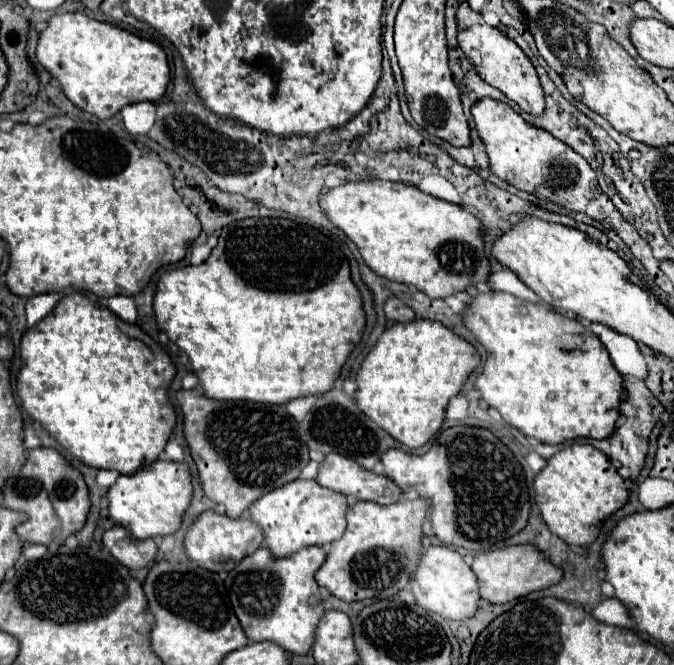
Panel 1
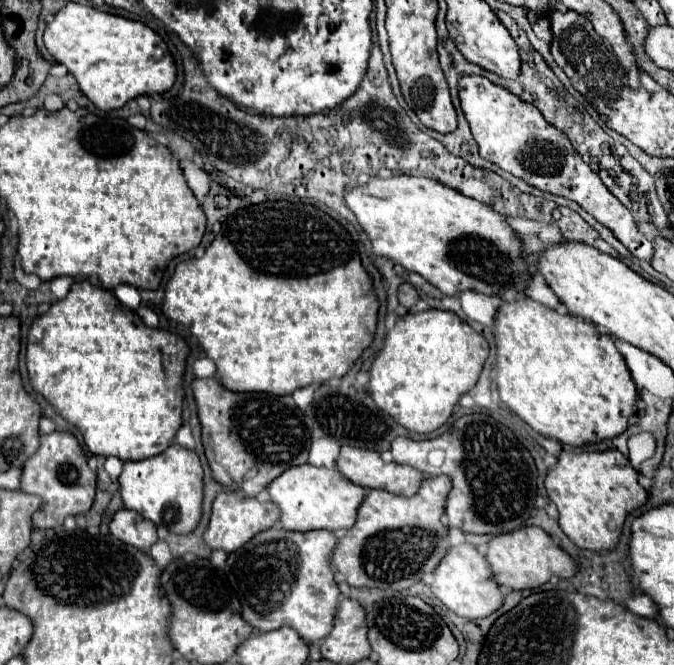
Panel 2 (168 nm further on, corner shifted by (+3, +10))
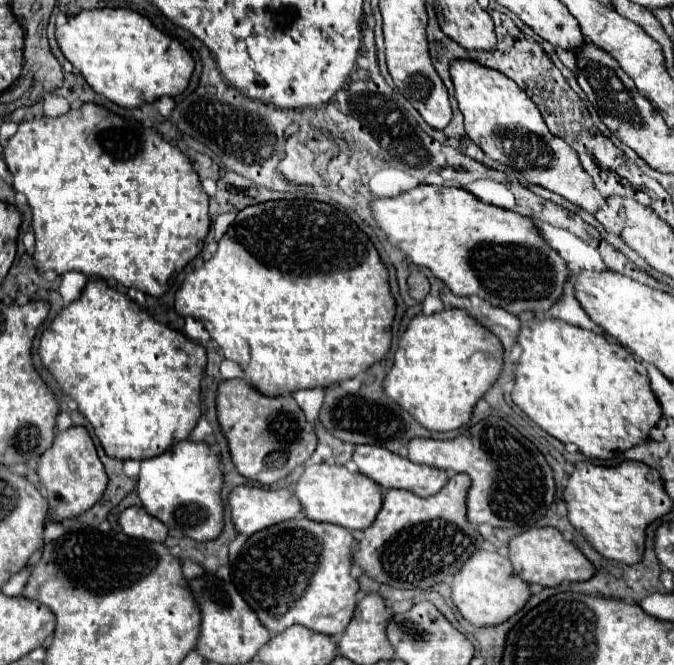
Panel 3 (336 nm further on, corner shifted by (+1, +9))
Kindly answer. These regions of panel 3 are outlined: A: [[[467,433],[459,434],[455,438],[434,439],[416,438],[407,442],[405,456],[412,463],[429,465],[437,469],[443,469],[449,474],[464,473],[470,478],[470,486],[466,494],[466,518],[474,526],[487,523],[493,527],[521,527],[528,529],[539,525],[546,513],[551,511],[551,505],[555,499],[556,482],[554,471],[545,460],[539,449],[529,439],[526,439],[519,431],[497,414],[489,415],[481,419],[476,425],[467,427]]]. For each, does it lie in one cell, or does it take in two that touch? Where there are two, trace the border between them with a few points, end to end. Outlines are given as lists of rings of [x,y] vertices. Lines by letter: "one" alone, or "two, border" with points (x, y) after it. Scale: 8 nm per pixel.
A: one

